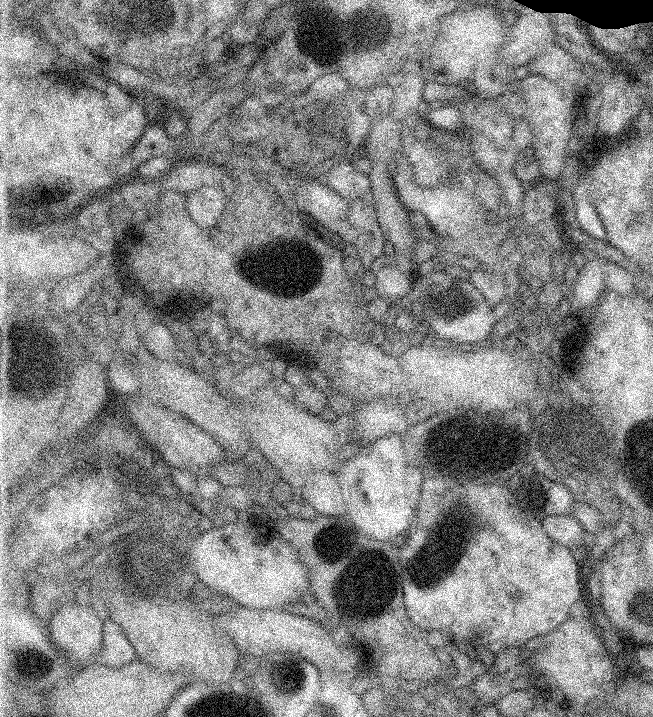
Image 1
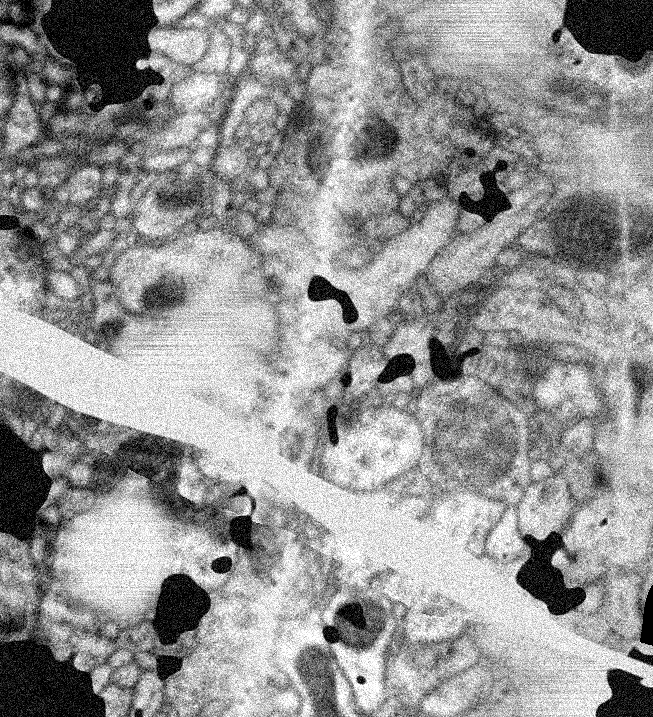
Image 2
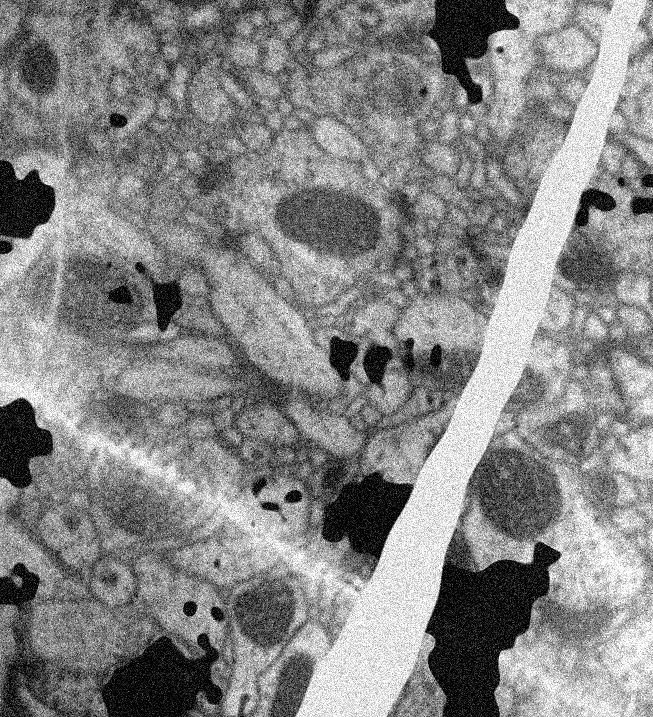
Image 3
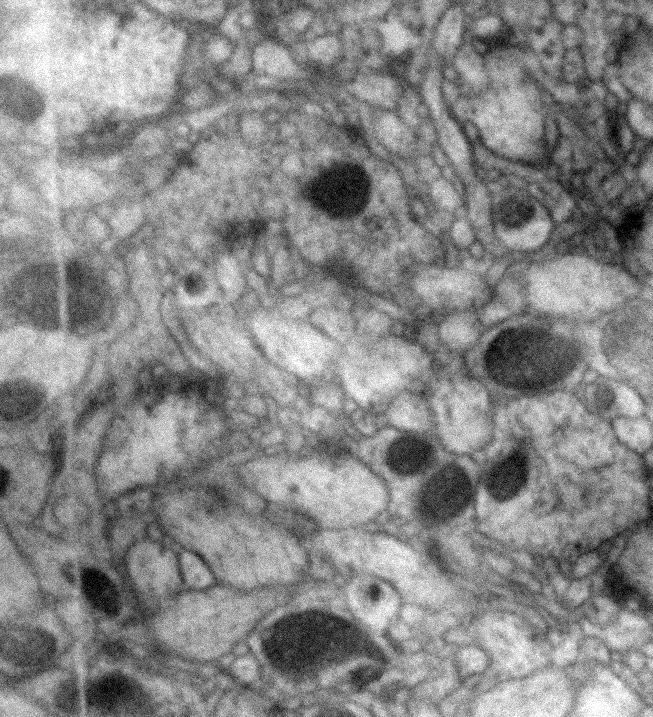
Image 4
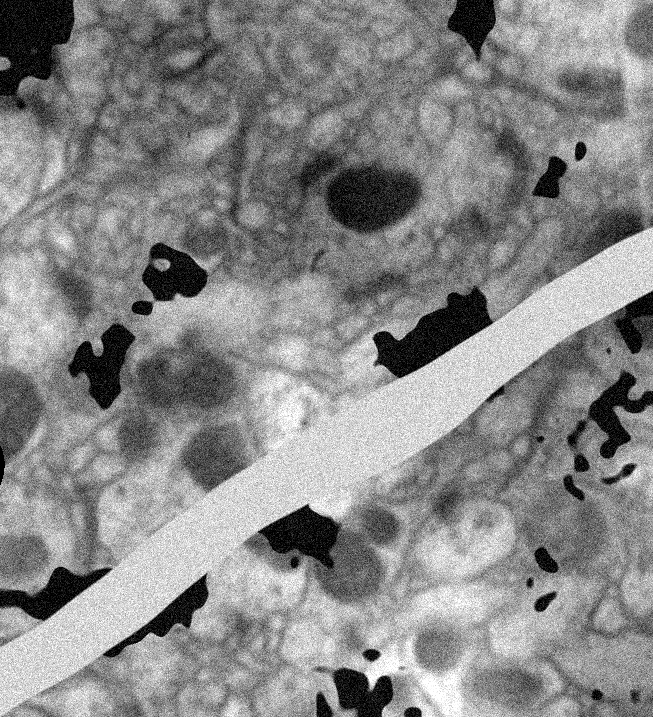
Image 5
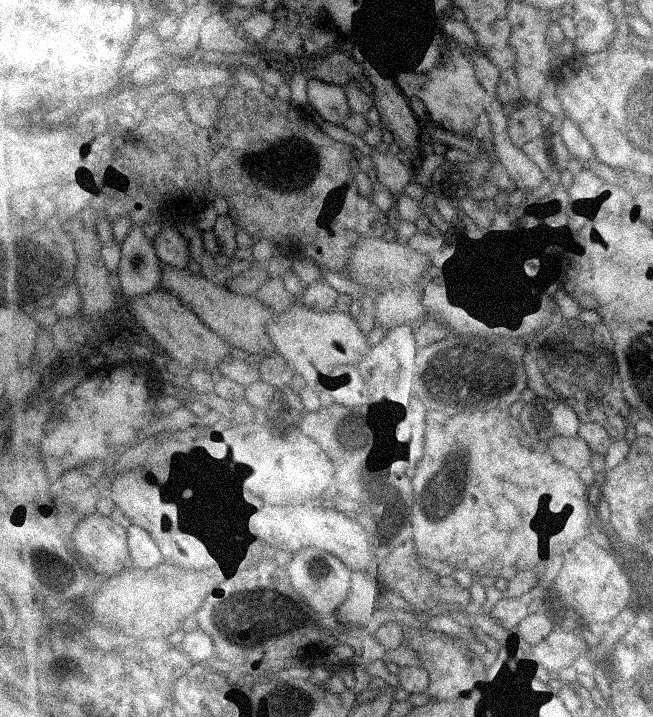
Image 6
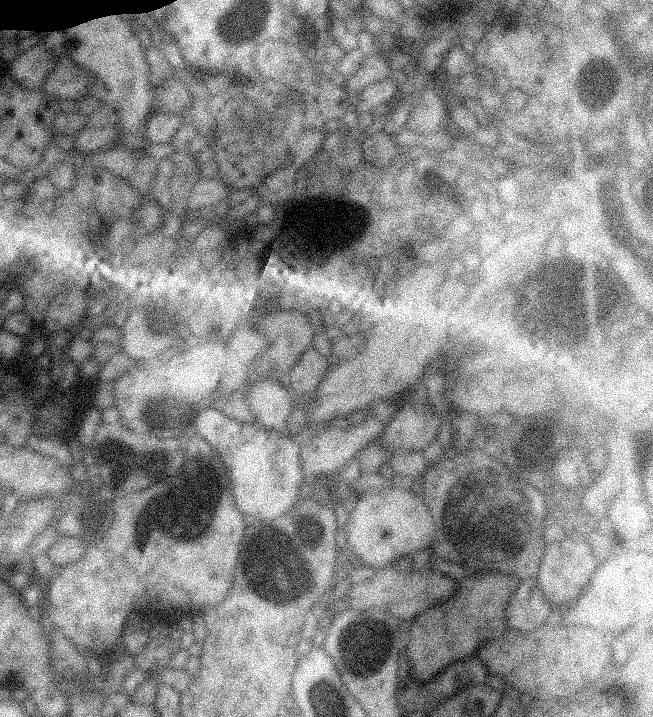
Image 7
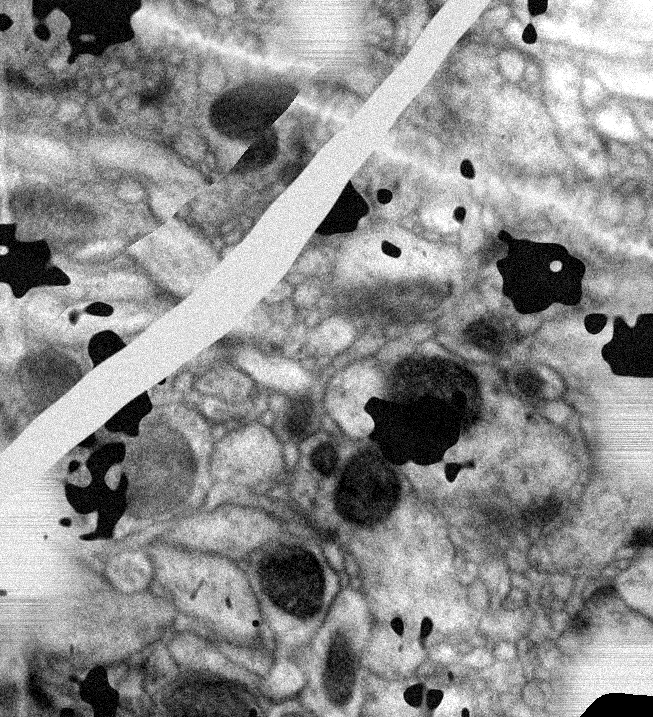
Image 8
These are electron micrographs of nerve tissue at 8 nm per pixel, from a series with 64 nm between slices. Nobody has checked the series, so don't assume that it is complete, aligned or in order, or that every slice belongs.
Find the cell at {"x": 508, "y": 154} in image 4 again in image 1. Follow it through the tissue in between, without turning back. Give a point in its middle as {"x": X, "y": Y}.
{"x": 450, "y": 211}

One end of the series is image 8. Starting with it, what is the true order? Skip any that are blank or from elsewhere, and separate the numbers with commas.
8, 3, 7, 2, 5, 1, 6, 4

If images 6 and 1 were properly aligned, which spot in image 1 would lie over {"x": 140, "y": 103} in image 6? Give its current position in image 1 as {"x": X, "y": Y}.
{"x": 144, "y": 200}

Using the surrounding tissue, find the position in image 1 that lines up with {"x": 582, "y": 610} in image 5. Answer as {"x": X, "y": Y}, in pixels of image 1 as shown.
{"x": 140, "y": 643}

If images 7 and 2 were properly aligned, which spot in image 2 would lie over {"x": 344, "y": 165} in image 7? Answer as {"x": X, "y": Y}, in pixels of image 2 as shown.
{"x": 384, "y": 77}

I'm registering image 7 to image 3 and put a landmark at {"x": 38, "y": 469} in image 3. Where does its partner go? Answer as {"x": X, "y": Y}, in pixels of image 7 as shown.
{"x": 595, "y": 501}

